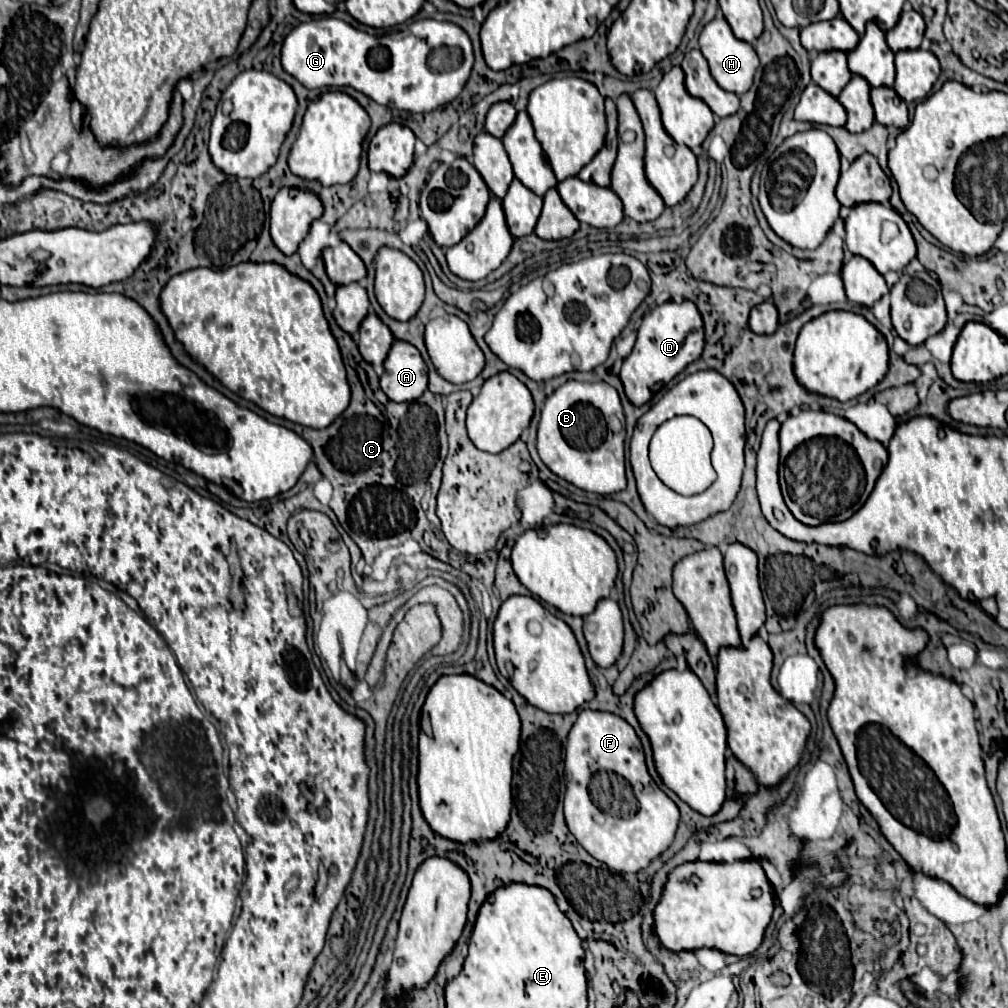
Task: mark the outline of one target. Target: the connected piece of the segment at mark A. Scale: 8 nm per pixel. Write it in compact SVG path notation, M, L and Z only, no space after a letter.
M393 342L389 356L385 360L385 374L381 376L381 390L393 400L393 402L409 402L417 400L427 390L427 366L409 342Z

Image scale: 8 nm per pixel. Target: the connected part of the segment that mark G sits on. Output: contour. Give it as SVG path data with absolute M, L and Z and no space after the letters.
M325 16L295 26L281 46L283 70L305 88L351 86L377 104L407 110L431 112L459 96L471 68L473 46L463 28L433 18L415 20L409 30L373 36L347 22Z

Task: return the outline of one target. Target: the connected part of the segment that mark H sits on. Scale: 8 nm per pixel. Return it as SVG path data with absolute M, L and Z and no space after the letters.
M721 12L709 24L705 24L703 32L699 34L699 48L709 62L711 76L715 78L715 82L723 90L729 90L733 94L745 94L751 88L755 70L759 66L759 58L757 58L751 44L747 44L743 40L737 40L733 36L733 32L731 32L731 28L729 28L729 24L727 24L727 20L723 18Z

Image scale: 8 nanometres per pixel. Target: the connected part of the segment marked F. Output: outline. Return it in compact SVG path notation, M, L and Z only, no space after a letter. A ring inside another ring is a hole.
M583 710L579 714L567 742L565 780L567 780L567 794L565 794L567 826L587 852L599 862L607 864L609 868L621 874L641 872L673 844L681 818L679 808L649 776L641 740L621 716L595 710ZM595 778L603 780L603 784L599 786L599 798L593 798L591 790L591 786L595 786L593 784ZM635 812L637 820L621 820L610 816L610 814L633 816Z

